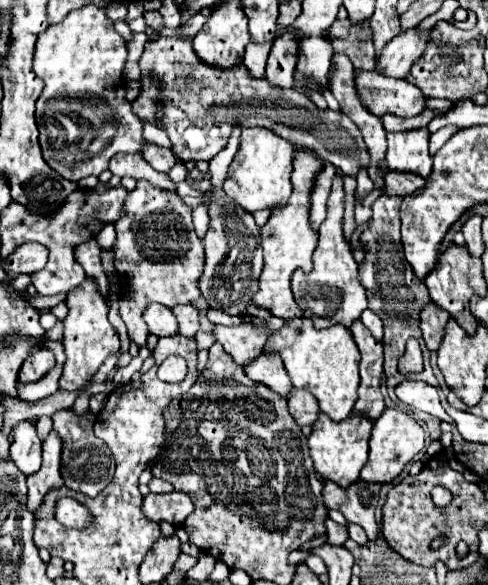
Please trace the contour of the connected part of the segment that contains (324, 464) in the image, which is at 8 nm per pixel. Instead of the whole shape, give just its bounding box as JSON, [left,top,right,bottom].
[308,415,372,489]

